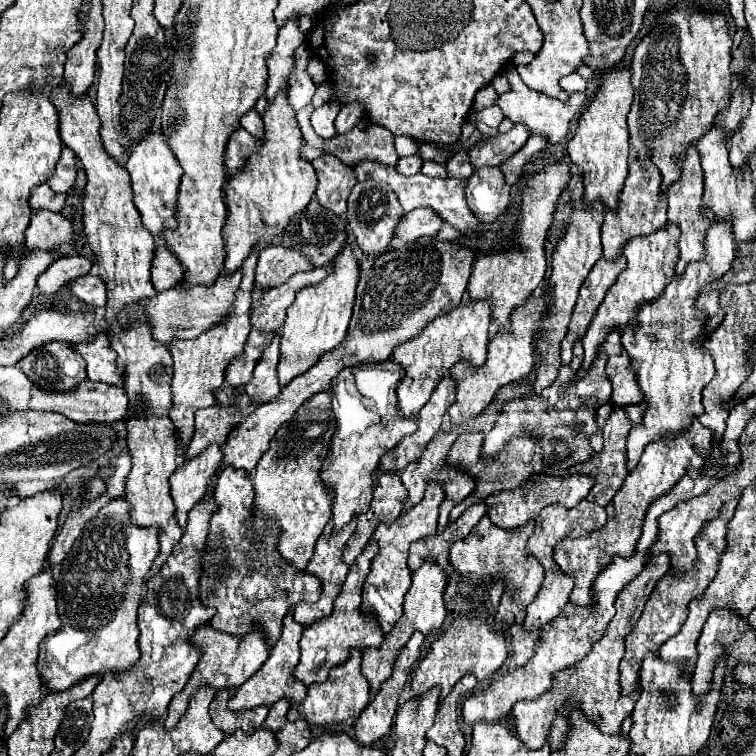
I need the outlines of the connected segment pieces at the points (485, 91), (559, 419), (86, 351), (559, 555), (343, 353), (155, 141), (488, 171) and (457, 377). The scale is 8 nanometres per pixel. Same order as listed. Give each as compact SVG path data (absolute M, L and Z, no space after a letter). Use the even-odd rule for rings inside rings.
M489 85L477 92L474 99L474 107L478 111L484 109L486 106L495 105L497 98L497 92Z
M615 329L609 339L605 341L605 347L601 349L601 355L597 355L597 363L593 363L589 375L585 375L585 379L573 383L573 375L577 373L577 369L581 367L581 359L583 359L583 347L577 341L577 347L573 347L573 361L569 365L561 365L559 369L559 377L557 381L543 389L541 395L523 395L519 399L509 401L507 405L503 405L495 427L485 435L485 443L483 443L483 457L497 457L501 449L507 447L509 437L513 433L531 433L537 435L537 443L543 449L543 460L551 460L555 451L555 441L557 439L566 442L571 447L571 457L569 457L569 467L583 463L587 459L591 459L591 455L595 453L589 439L599 431L597 423L595 423L595 411L597 405L603 405L609 401L611 397L611 383L605 375L605 363L615 351L613 347L621 347L621 333ZM579 429L579 431L575 431Z
M97 333L91 341L73 343L71 349L85 359L87 379L103 381L109 385L115 385L121 381L123 369L117 365L115 355L109 349L109 339L105 333Z
M693 421L693 427L685 435L681 435L681 439L669 439L669 443L649 443L649 447L645 447L645 455L641 455L641 463L627 475L621 489L613 497L613 501L617 503L617 515L609 519L603 529L593 531L593 535L571 541L565 539L557 545L557 551L553 555L555 563L565 575L575 579L575 587L569 595L571 605L591 607L595 603L593 581L597 579L597 575L613 561L615 555L625 559L633 557L649 505L655 503L659 497L667 495L679 483L679 479L687 475L687 469L701 469L705 465L709 455L709 443L711 435L703 429L699 421Z
M417 239L407 247L381 253L373 267L361 273L345 343L321 355L319 363L305 375L299 375L289 385L285 385L273 403L257 407L253 415L241 421L237 429L231 431L225 447L221 447L223 465L233 465L245 471L255 469L263 451L267 451L277 427L289 421L309 397L327 391L331 381L343 369L363 363L387 361L397 345L415 339L435 317L453 311L463 301L473 257L475 253L471 249L439 239Z
M149 129L139 143L131 149L129 159L125 163L125 169L131 175L131 185L133 185L133 193L135 193L135 207L141 213L143 225L155 235L159 237L163 229L173 229L175 227L175 219L173 219L173 211L175 211L175 203L177 203L177 191L179 191L179 179L183 175L177 157L173 155L173 151L169 149L167 143L167 135L163 131L155 131Z
M481 167L477 169L465 187L467 203L473 213L483 223L497 221L499 215L509 207L511 185L507 185L503 171L499 167Z
M529 297L521 307L517 307L517 311L513 311L511 315L511 321L513 321L511 331L495 333L495 337L489 341L489 347L487 347L487 361L477 371L473 371L473 367L465 367L465 363L457 363L457 367L451 367L449 377L455 381L455 393L457 393L457 401L449 407L449 417L453 425L461 425L477 417L493 401L493 395L497 393L497 389L501 389L511 381L519 381L533 371L535 367L533 341L543 319L539 309L545 309L545 303L543 299L535 301L533 297Z

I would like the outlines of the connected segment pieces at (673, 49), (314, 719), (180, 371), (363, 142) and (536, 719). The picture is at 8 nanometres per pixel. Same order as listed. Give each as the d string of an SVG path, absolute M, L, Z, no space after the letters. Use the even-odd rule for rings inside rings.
M679 5L663 15L659 25L635 47L631 63L631 85L635 89L633 105L627 115L629 141L639 161L651 161L661 171L661 191L667 191L679 177L679 159L685 159L689 145L697 143L715 123L719 111L729 107L731 85L731 37L723 15L705 15L691 5Z
M353 651L353 655L341 667L333 667L333 671L329 671L329 679L325 683L307 687L307 697L303 699L303 703L289 709L287 721L295 723L303 719L311 727L327 727L333 723L343 723L347 719L357 719L371 699L369 683L365 683L359 667L361 667L361 653Z
M259 251L249 255L249 259L245 259L245 263L241 267L243 281L241 281L241 291L237 291L237 303L233 305L233 315L229 315L229 319L225 319L225 323L221 323L217 327L211 327L209 331L205 331L203 335L199 335L195 339L187 339L187 341L177 339L177 341L171 343L169 351L171 351L171 357L173 357L173 383L171 383L173 403L169 407L167 417L171 419L175 429L179 429L177 441L179 441L183 451L189 445L189 439L193 437L195 411L203 409L203 407L211 407L211 405L217 403L215 391L221 389L223 383L225 383L227 365L231 363L233 357L243 353L247 335L251 331L249 309L251 309L251 291L255 287L257 255L259 255Z
M307 105L307 107L303 107L303 109L297 113L297 121L299 121L299 127L301 127L301 131L303 131L303 137L305 137L311 145L321 147L321 149L325 149L327 153L339 157L339 159L341 159L343 163L347 163L349 167L355 167L357 163L363 163L363 161L371 161L371 163L381 163L381 165L387 165L387 167L395 167L399 155L397 155L395 149L393 149L393 135L389 135L389 131L385 131L383 127L371 127L371 123L361 121L361 123L349 133L337 134L335 137L327 140L321 139L321 137L317 137L317 135L313 133L313 129L311 129L311 125L309 125L309 115L311 115L311 111L313 111L313 107Z
M659 555L657 559L651 559L645 569L617 595L615 601L615 617L609 623L605 637L593 645L593 651L577 663L577 667L571 667L569 671L559 671L557 673L557 683L553 683L553 691L547 691L541 695L541 699L527 701L527 703L517 703L511 711L511 723L513 723L513 735L527 747L527 749L541 749L543 745L549 745L551 751L561 751L565 747L567 737L569 737L569 711L581 709L585 717L597 725L597 729L605 735L615 735L621 731L621 721L625 715L629 715L639 699L639 691L635 691L629 697L621 697L621 687L619 687L619 663L625 653L625 635L633 629L633 625L639 621L643 607L657 585L657 579L667 573L669 559L665 555Z

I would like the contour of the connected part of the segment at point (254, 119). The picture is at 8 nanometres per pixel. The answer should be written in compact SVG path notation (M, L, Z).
M249 111L249 115L245 115L245 119L241 119L241 127L245 131L249 131L251 135L255 135L257 139L261 139L265 135L265 127L263 127L263 121L261 117L257 115L257 111Z

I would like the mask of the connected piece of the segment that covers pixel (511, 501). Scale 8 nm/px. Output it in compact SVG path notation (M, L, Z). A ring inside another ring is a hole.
M533 475L533 479L529 479L523 487L519 489L509 489L509 491L501 491L497 495L491 495L485 499L489 511L489 519L501 527L501 529L515 529L515 527L523 527L525 523L529 523L531 519L537 519L539 513L549 507L549 505L561 505L565 509L575 507L581 499L587 497L589 489L593 487L593 479L585 477L585 475L575 475L575 477L551 477L551 475Z

